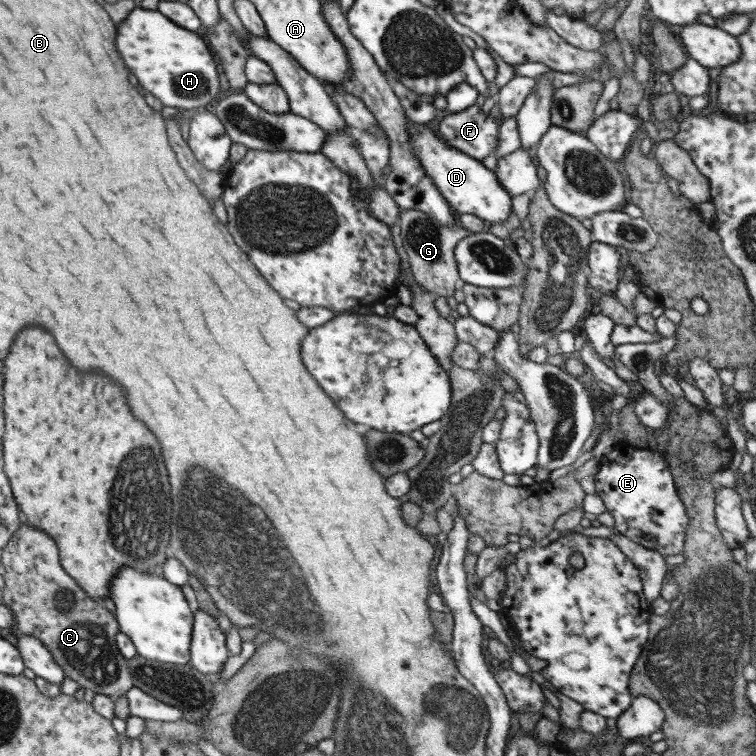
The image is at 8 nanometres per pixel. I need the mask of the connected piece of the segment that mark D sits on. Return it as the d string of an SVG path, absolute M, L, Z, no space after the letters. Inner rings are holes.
M407 118L406 130L410 136L410 148L414 152L421 169L429 177L433 186L456 214L472 214L491 224L502 223L511 211L511 196L499 185L491 170L484 168L479 161L443 142L434 130Z

